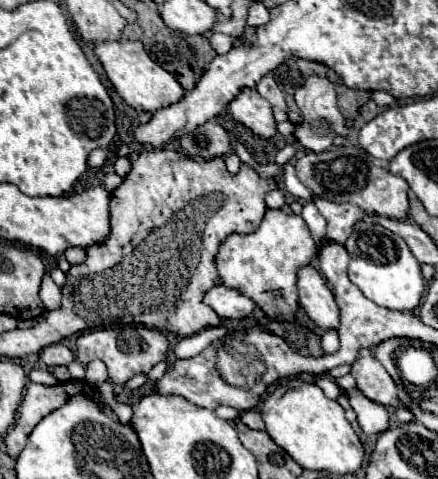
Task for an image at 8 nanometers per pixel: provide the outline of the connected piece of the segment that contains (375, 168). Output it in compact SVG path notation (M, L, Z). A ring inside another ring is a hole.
M343 145L333 147L323 153L303 153L297 157L295 171L299 181L313 191L315 197L323 197L333 203L351 201L357 203L361 209L369 213L387 215L393 219L405 219L409 211L407 191L409 185L401 179L389 173L385 167L381 167L367 151L363 151L359 145Z

